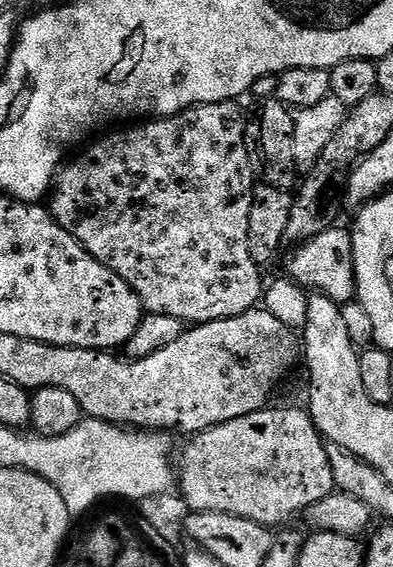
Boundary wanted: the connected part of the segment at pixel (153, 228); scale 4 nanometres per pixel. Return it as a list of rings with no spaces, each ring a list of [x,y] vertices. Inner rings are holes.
[[[235,100],[193,105],[191,109],[182,109],[171,117],[146,119],[129,127],[118,127],[115,133],[100,138],[95,145],[87,144],[75,161],[67,160],[59,168],[52,192],[48,197],[51,215],[56,219],[56,223],[60,223],[60,227],[64,227],[64,231],[68,231],[68,235],[72,235],[72,239],[79,241],[84,251],[88,251],[88,255],[104,263],[104,267],[120,275],[120,279],[124,279],[124,283],[128,283],[128,287],[136,291],[146,313],[172,315],[172,319],[180,319],[187,326],[193,327],[209,321],[244,315],[244,311],[255,308],[261,302],[258,300],[261,299],[262,293],[264,297],[263,270],[256,263],[256,259],[252,259],[252,251],[248,247],[248,219],[252,215],[256,178],[248,159],[246,118],[247,114],[237,106]]]

